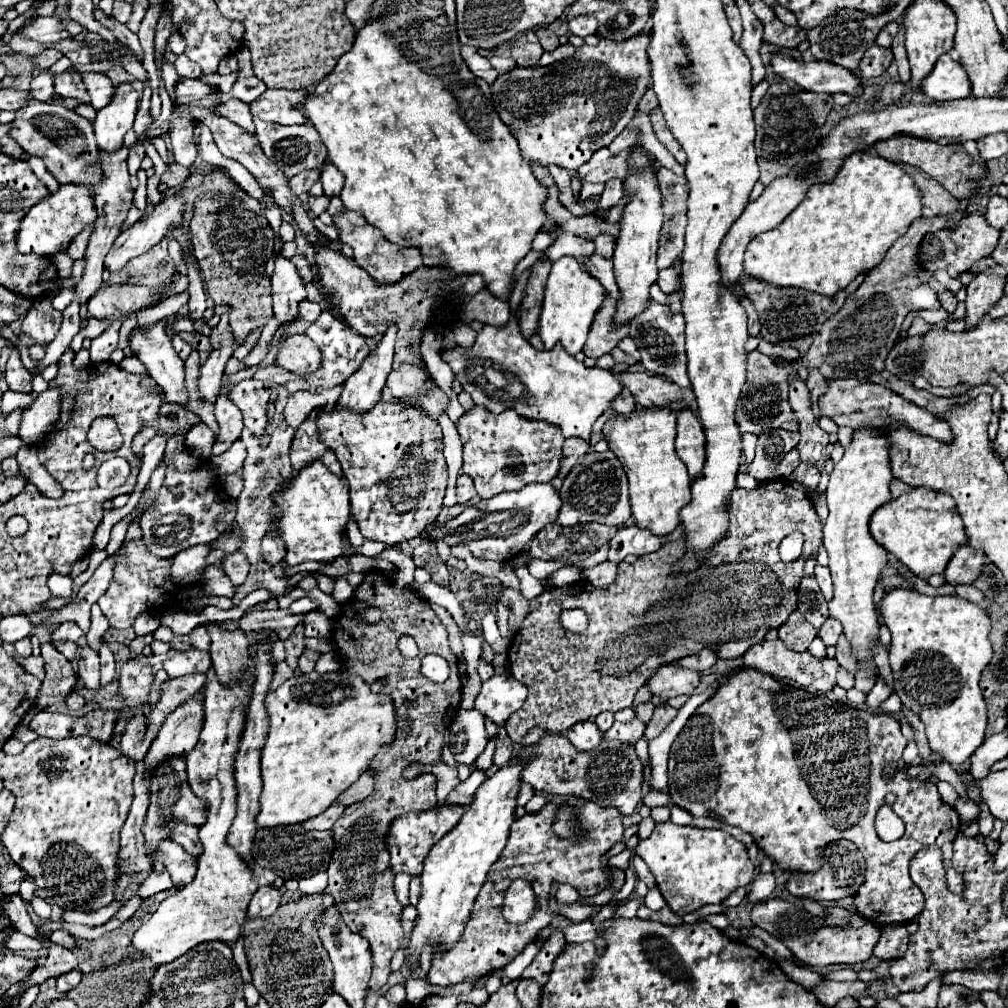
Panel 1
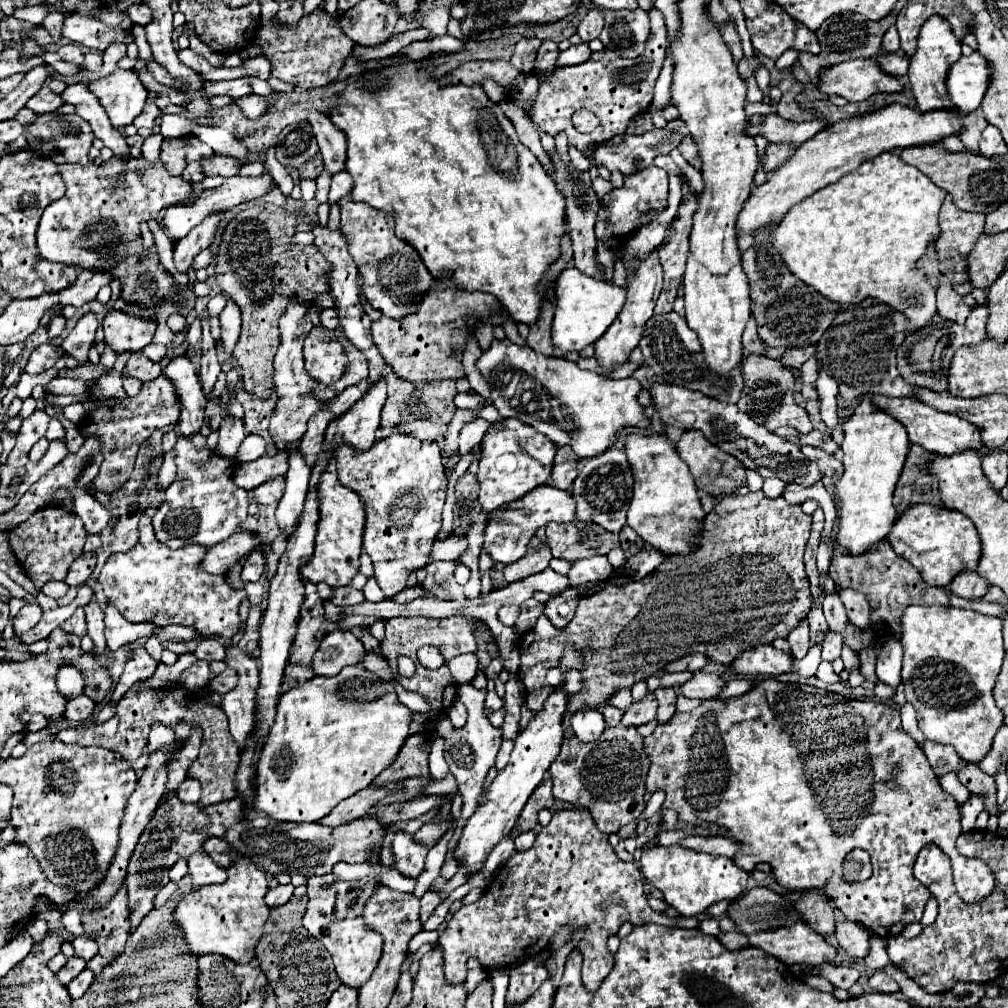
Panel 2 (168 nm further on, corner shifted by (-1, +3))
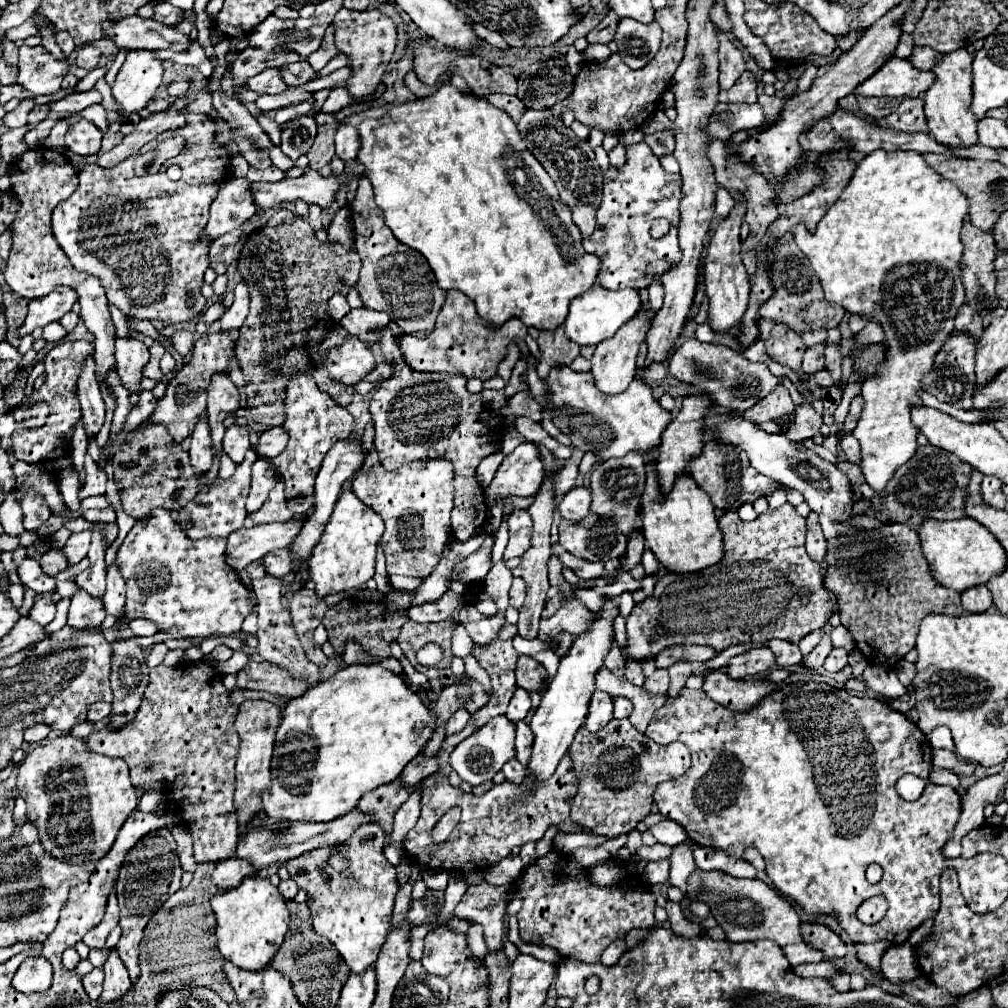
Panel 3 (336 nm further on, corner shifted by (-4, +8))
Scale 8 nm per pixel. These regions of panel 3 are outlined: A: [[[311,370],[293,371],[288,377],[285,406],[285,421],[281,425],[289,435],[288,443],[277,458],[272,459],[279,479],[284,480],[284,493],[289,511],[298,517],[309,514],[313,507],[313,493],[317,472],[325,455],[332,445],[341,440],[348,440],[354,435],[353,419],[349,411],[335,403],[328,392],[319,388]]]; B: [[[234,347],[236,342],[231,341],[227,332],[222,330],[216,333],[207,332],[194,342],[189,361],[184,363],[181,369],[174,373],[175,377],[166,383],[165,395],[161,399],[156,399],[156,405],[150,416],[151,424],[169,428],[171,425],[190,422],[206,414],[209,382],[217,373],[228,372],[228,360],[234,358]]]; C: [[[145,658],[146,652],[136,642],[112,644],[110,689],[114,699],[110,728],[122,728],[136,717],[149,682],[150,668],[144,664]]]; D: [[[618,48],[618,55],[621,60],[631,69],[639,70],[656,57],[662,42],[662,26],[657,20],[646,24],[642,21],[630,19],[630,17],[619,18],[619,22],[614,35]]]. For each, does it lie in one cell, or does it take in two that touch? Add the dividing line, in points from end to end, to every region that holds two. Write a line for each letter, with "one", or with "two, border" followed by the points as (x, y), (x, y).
A: one
B: one
C: one
D: one

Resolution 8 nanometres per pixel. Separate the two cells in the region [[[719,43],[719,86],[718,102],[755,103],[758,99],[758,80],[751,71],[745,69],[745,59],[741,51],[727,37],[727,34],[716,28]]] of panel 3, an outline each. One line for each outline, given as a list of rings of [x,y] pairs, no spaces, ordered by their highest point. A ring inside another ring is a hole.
[[[718,27],[716,28],[716,36],[719,43],[719,86],[720,90],[726,90],[730,89],[730,86],[733,86],[741,73],[746,71],[746,62],[741,51],[733,44],[733,41]]]
[[[751,71],[741,73],[740,77],[735,81],[730,89],[720,90],[718,94],[718,102],[725,103],[755,103],[758,99],[757,87],[758,80]]]

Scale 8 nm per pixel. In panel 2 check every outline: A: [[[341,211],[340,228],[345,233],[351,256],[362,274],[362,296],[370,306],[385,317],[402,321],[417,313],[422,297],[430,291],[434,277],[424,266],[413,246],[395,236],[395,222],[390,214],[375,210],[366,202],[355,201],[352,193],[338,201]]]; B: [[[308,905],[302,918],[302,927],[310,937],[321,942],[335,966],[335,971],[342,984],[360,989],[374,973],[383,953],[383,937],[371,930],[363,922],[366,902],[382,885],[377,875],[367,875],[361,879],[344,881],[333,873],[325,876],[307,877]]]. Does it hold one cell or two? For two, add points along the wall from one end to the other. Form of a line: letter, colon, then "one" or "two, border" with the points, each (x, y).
A: one
B: one

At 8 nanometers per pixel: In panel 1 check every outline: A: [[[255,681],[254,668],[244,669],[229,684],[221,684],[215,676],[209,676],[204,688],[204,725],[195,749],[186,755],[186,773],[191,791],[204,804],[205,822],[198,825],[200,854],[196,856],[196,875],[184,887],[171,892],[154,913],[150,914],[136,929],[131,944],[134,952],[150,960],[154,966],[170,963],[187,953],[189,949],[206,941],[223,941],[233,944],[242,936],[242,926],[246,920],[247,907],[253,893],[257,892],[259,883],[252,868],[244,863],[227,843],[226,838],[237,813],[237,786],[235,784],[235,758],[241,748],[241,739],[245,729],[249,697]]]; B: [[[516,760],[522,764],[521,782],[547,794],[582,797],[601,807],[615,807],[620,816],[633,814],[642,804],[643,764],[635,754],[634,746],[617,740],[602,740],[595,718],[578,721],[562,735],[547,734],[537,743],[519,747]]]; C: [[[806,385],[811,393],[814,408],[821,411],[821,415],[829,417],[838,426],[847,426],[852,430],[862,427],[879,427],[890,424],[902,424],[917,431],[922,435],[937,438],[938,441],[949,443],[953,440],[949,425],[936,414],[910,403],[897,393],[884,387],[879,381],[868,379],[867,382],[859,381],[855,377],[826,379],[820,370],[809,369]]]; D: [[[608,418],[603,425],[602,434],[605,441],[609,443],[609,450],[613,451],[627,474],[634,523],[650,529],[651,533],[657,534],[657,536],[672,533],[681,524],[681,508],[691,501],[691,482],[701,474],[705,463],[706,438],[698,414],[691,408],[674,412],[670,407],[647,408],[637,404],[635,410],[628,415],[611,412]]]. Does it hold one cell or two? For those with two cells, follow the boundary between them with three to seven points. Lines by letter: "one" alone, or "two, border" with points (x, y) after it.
A: one
B: two, border (564, 733), (564, 736), (578, 751), (592, 751), (602, 740)
C: two, border (826, 379), (825, 389), (817, 398), (816, 405), (818, 407)
D: two, border (676, 412), (674, 448), (676, 455), (685, 465), (687, 473), (692, 479)

